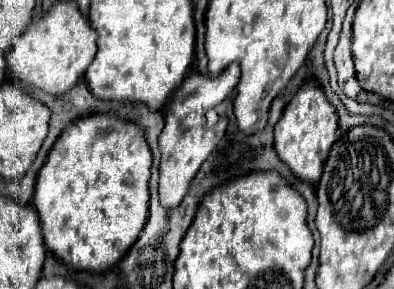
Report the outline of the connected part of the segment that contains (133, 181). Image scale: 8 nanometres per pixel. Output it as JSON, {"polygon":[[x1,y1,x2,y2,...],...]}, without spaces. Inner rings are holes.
{"polygon":[[84,116,84,120,76,120,72,128,66,128,38,172,34,192,34,208,40,216,48,250,76,270,104,272,118,264,146,224,150,164,150,146,138,124,122,122,114,116]]}

